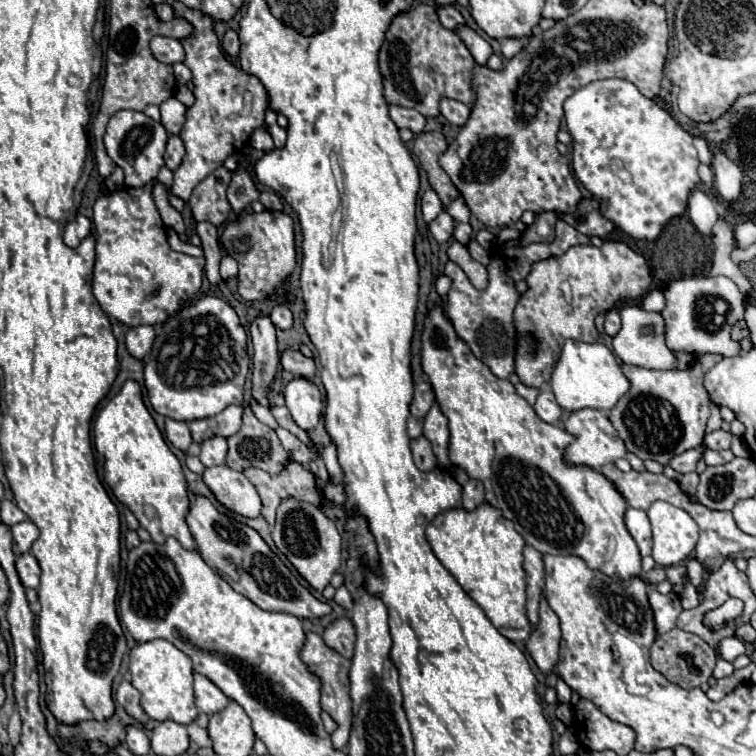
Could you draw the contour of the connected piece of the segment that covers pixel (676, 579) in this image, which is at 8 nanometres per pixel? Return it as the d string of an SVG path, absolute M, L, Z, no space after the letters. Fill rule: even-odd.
M683 565L667 567L665 573L667 573L667 579L675 585L675 593L681 593L681 581L683 581L683 575L685 575L685 567Z

